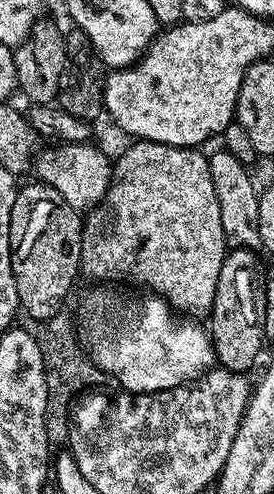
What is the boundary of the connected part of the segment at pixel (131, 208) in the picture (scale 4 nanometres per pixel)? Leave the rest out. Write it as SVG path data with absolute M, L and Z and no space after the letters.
M142 139L136 140L135 145L131 145L123 154L120 155L119 161L114 162L113 172L111 175L111 186L105 191L105 195L100 199L98 205L94 209L90 210L83 217L83 246L81 247L81 259L79 260L81 266L82 276L85 278L92 277L92 282L95 283L119 283L115 281L128 281L131 285L144 285L144 290L150 291L152 294L158 295L171 306L172 310L178 311L183 315L195 315L191 313L203 313L203 315L210 314L211 308L213 307L213 299L215 298L215 292L217 291L217 279L221 279L221 263L227 258L229 252L229 246L227 240L225 239L225 231L221 231L221 207L217 207L217 191L213 191L213 175L209 175L209 163L207 162L208 154L206 152L200 151L195 147L184 147L182 145L162 145L156 141L145 141Z

